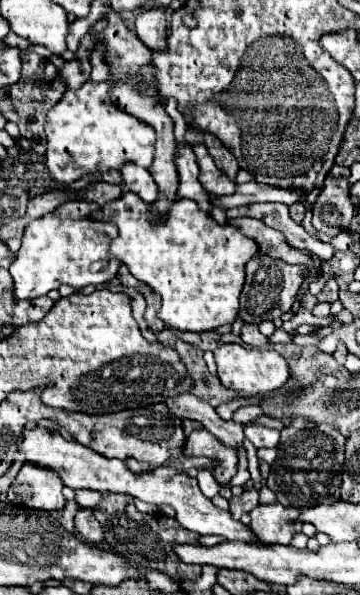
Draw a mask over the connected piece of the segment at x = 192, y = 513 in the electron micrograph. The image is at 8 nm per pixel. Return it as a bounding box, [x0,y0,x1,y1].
[20,426,256,542]

